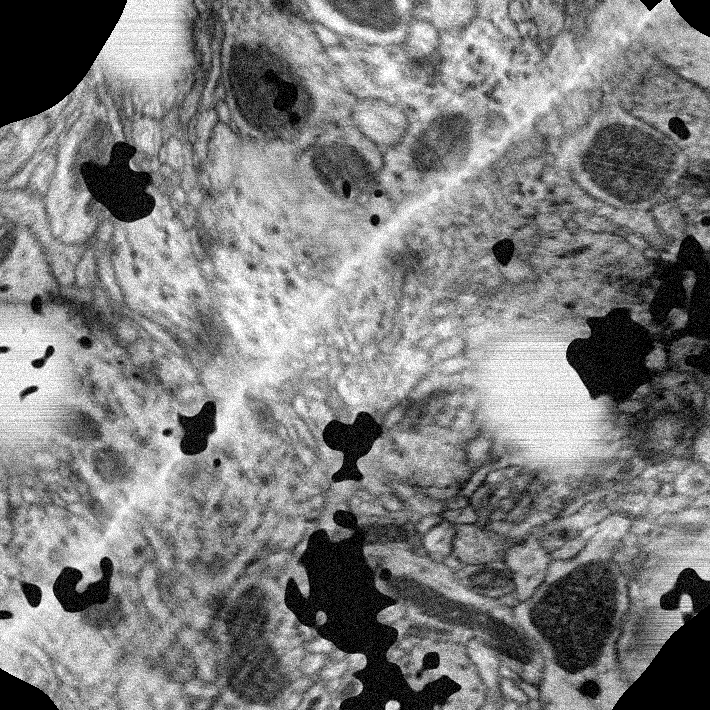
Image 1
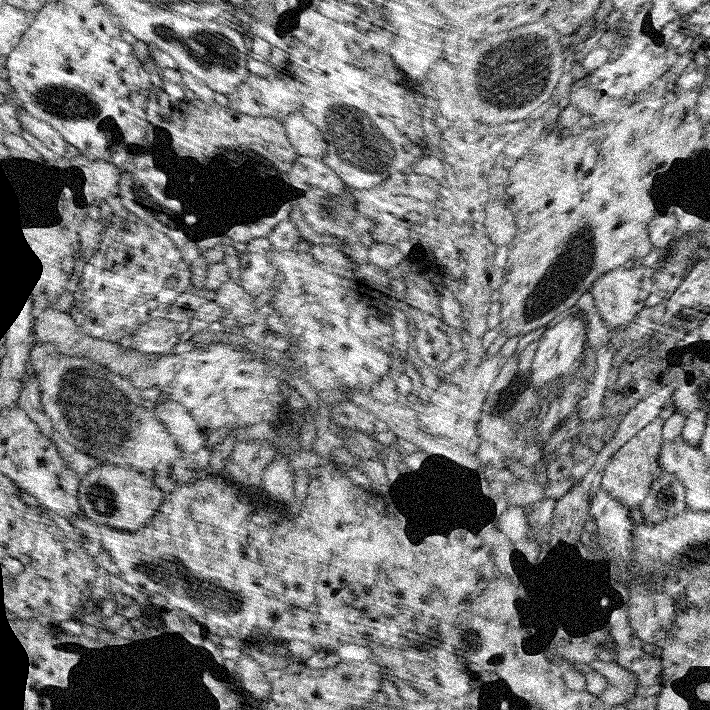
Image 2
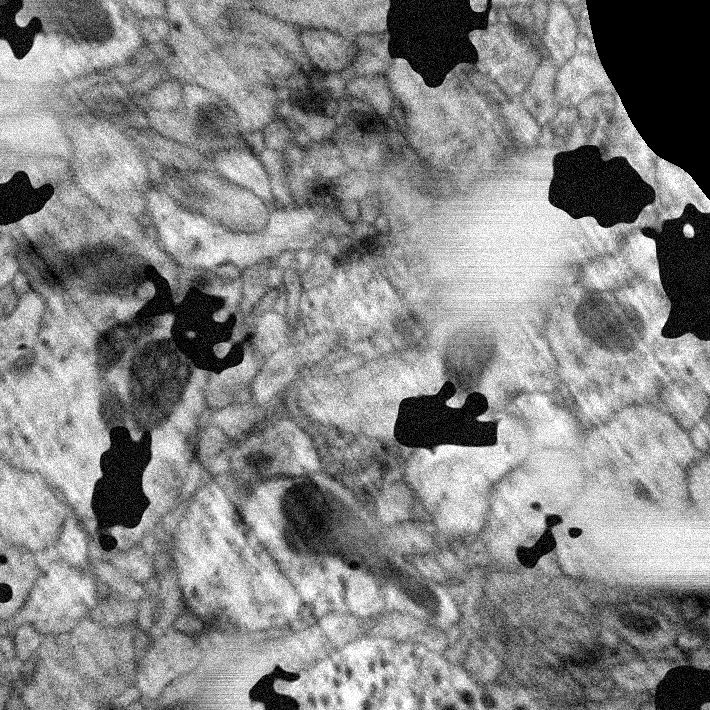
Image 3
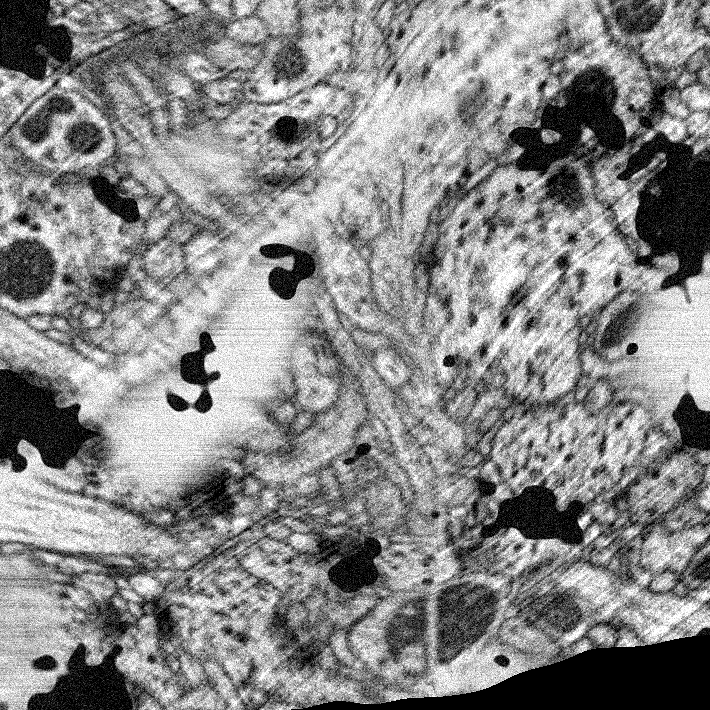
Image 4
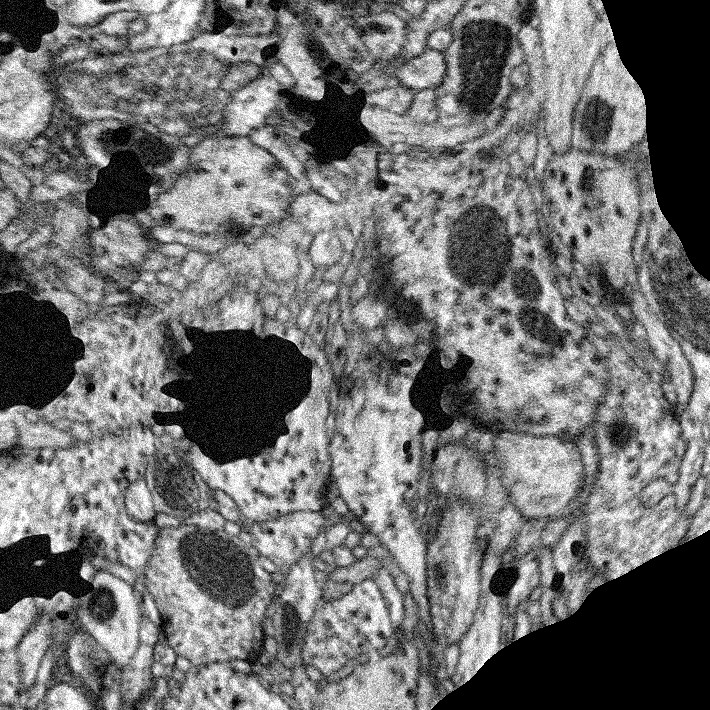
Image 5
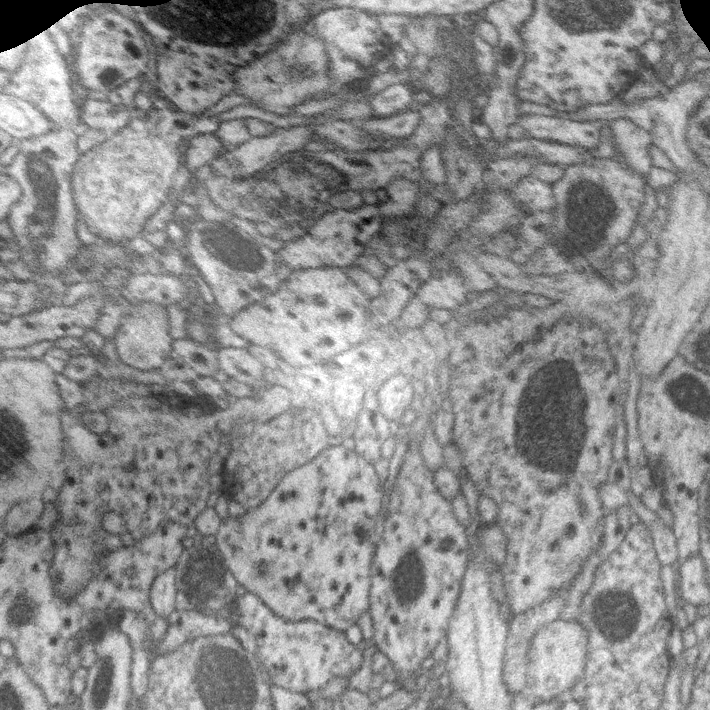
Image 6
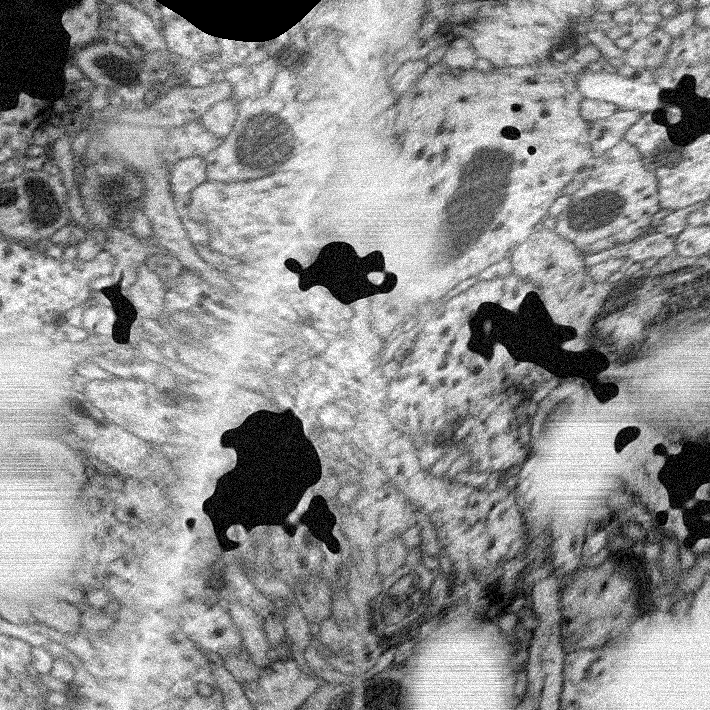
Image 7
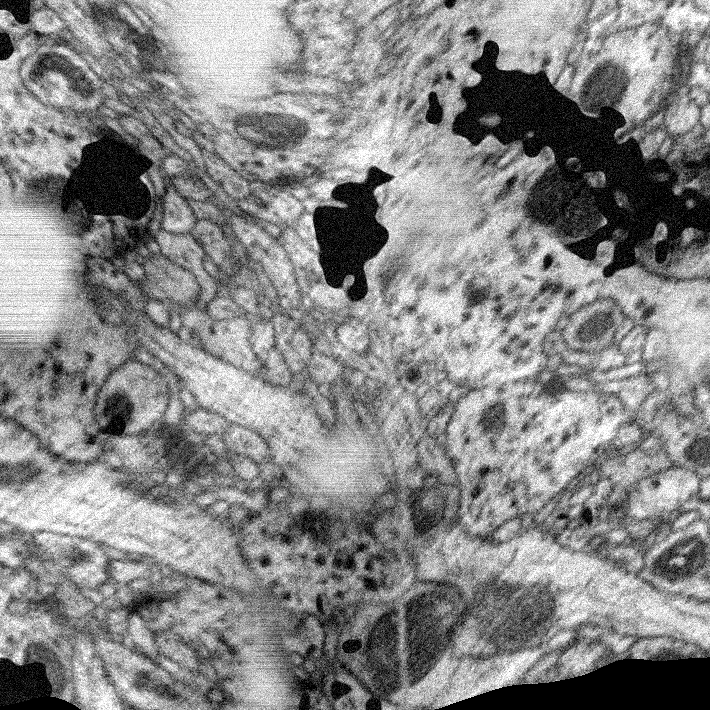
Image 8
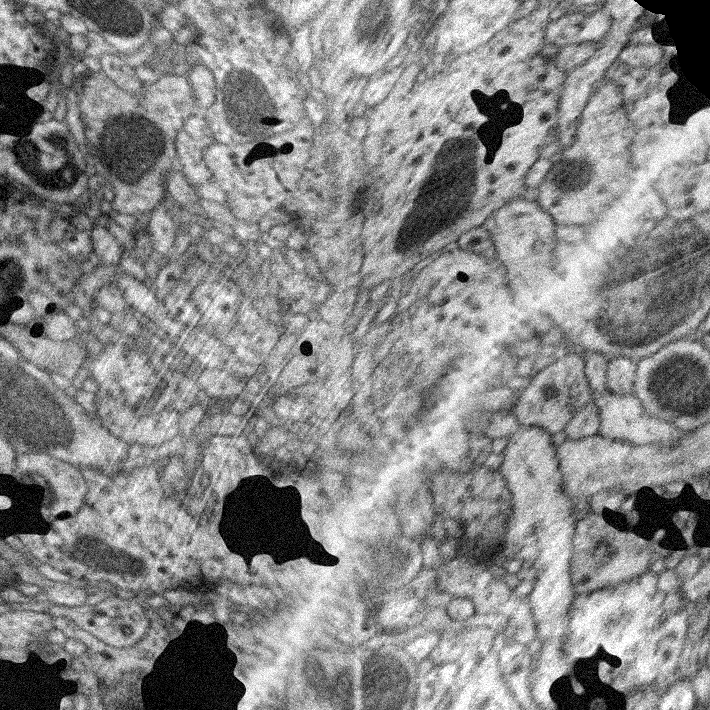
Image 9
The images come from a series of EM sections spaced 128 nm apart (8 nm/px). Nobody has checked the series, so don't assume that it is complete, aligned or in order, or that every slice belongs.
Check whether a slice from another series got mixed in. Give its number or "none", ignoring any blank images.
3

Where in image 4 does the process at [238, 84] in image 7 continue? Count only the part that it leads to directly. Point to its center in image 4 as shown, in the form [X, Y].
[281, 13]

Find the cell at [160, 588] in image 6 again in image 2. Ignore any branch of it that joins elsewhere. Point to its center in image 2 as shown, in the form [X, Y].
[306, 139]

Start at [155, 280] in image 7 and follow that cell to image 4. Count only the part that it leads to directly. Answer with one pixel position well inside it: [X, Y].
[202, 250]

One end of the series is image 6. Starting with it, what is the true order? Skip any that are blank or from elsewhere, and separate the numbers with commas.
6, 5, 1, 2, 9, 7, 4, 8

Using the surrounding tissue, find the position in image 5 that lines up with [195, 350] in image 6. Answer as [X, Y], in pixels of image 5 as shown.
[121, 258]

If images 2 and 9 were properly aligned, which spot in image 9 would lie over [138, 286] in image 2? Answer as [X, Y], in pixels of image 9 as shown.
[17, 256]

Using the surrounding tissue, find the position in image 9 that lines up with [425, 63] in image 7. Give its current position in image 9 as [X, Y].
[387, 79]

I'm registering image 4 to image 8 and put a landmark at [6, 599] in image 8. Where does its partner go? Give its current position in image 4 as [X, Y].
[63, 618]

